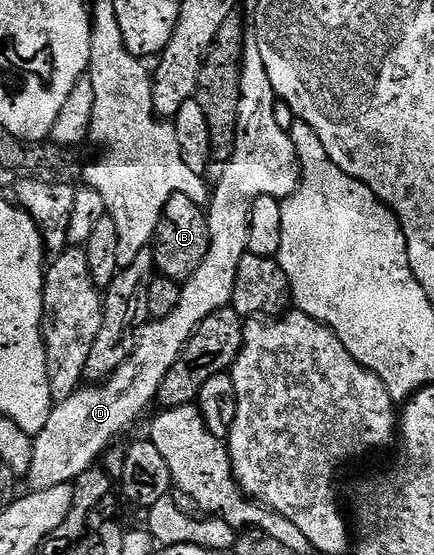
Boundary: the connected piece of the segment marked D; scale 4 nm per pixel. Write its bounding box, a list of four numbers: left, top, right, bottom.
[27,36,302,490]

